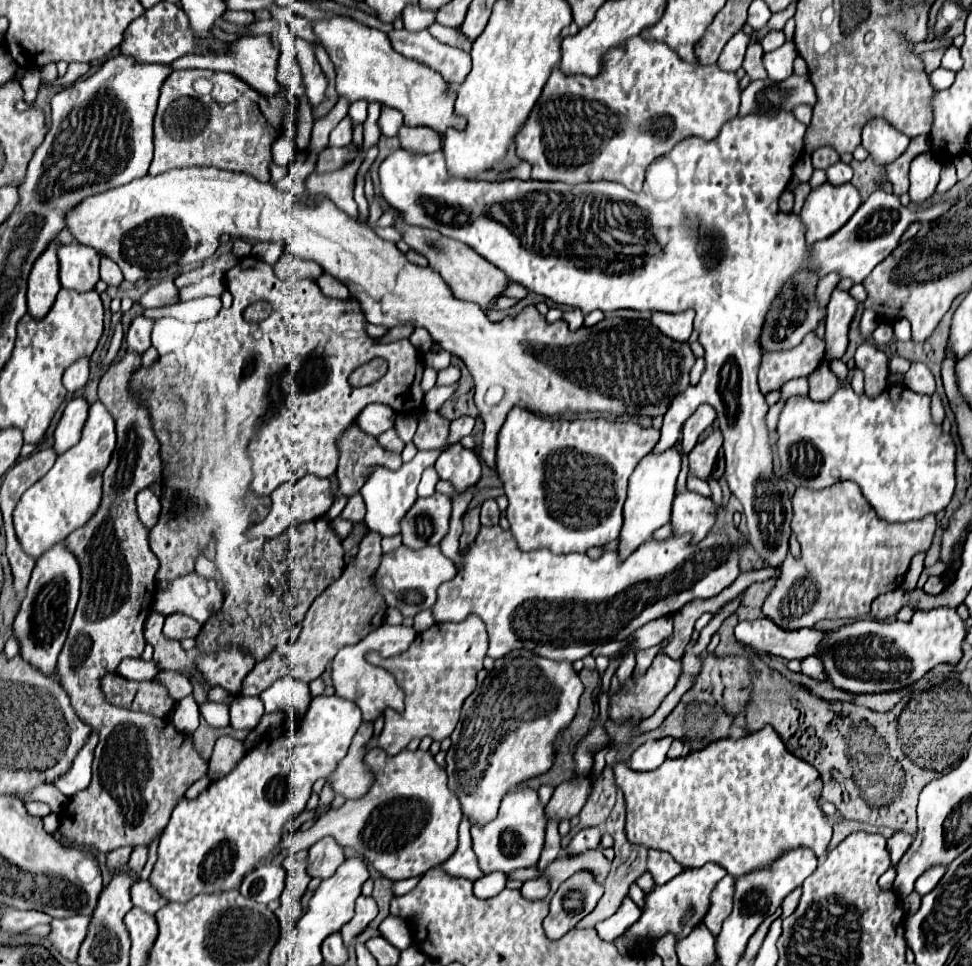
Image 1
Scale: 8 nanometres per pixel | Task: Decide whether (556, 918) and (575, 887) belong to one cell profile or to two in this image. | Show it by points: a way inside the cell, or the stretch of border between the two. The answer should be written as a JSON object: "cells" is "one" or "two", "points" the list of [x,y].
{"cells":"one","points":[[556,902],[564,888]]}

